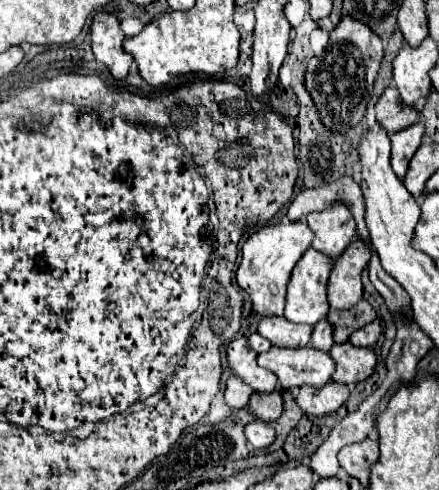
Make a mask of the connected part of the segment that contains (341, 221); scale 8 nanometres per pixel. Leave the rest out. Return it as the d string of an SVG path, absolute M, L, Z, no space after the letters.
M336 205L320 213L310 213L306 217L306 223L314 233L312 247L332 261L336 261L356 237L356 225L346 205Z

